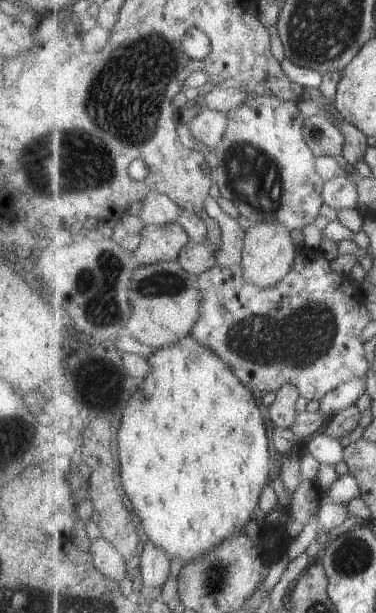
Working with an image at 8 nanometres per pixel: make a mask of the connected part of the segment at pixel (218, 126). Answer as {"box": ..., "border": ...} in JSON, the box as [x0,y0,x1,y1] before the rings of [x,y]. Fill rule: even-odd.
{"box":[189,108,228,148],"border":[[[207,108],[189,123],[194,140],[206,147],[217,148],[228,131],[228,112]]]}

